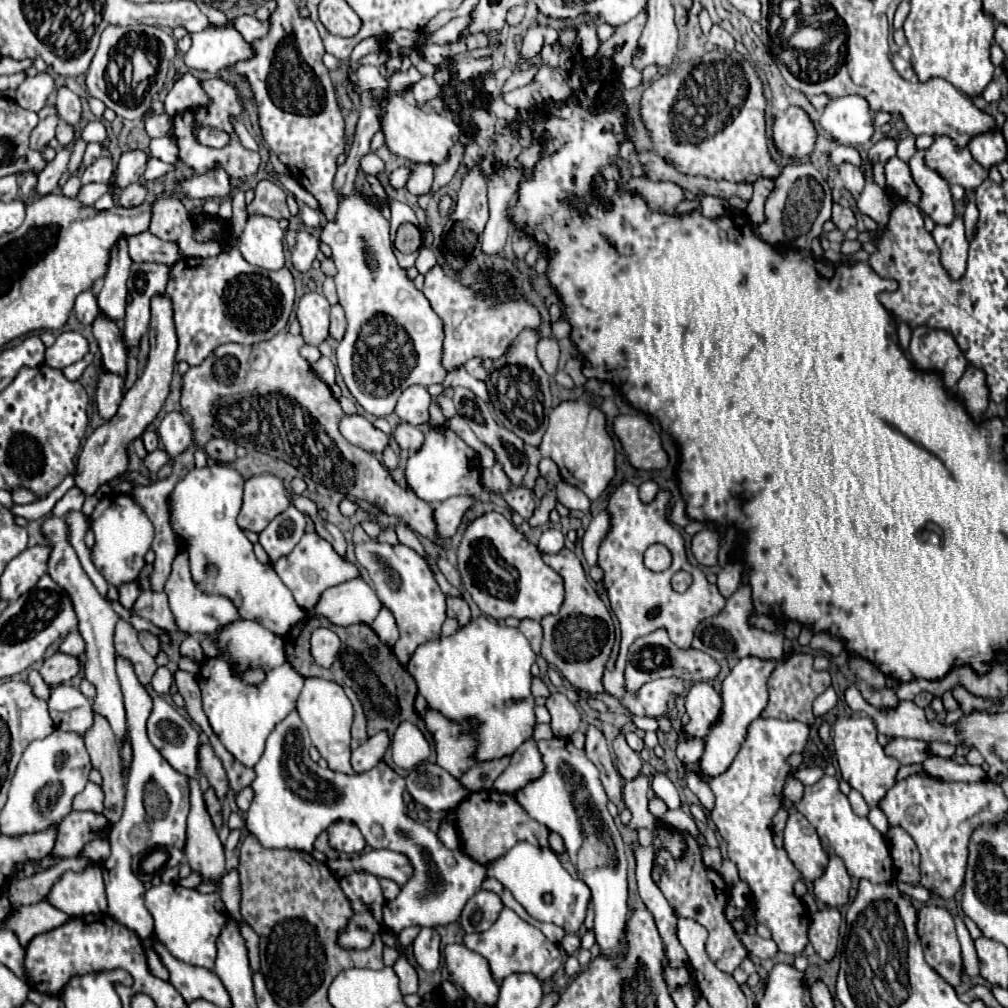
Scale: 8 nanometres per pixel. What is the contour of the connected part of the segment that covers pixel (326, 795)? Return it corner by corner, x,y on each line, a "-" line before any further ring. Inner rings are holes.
293,710
267,738
267,748
255,766
257,778
251,788
255,792
247,810
247,830
257,836
265,848
293,848
311,852
317,836
333,822
345,820
359,826
371,848
387,848
409,856
415,872
401,888
401,894
387,902
383,910
385,926
399,934
407,926
445,926
455,922
465,902
479,890
485,878
485,866
475,862
461,848
449,850
435,832
411,820
405,814
405,780
385,762
361,774
343,774
335,770
319,770
309,758
311,738
307,726

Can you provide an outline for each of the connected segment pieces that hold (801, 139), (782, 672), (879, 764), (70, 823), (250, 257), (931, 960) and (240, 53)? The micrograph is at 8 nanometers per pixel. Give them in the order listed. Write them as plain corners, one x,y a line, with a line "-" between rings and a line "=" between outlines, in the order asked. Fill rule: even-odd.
789,106
773,124
773,140
785,156
805,158
815,148
817,132
803,108
=
795,654
787,660
783,660
781,664
775,666
773,674
769,676
769,704
765,708
765,716
771,718
779,718
779,720
799,720
803,724
813,726
815,724
815,716
811,712
813,700
823,694
829,686
831,686
831,676
829,672
815,672
813,670
813,656
809,654
-
805,668
807,668
807,684
805,684
=
849,716
837,718
833,726
833,744
835,744
835,758
839,762
841,776
849,776
851,788
863,794
869,806
877,806
885,792
895,784
895,774
899,770
899,762
883,752
883,746
877,742
877,730
873,722
865,716
=
73,810
57,828
57,840
53,854
63,858
73,858
81,848
93,840
107,836
109,822
103,816
93,816
93,812
=
249,216
245,230
235,238
235,248
243,258
265,270
279,270
285,266
283,230
279,222
269,216
=
924,905
917,914
917,934
921,938
927,964
951,986
957,986
961,982
963,968
951,914
941,906
=
209,28
191,36
193,44
185,54
185,64
193,70
217,74
237,60
249,60
253,50
235,28

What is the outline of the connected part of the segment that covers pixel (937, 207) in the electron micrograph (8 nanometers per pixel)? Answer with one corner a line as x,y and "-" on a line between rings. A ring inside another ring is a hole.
917,150
913,158
909,160
909,168
913,174
913,180
921,188
921,214
927,214
933,218
935,224
949,224
955,216
955,204
951,196
949,182
927,164
925,150

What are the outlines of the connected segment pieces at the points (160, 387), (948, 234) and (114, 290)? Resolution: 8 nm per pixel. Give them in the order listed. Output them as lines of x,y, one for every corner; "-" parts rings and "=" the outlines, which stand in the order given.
167,295
154,296
151,300
151,314
153,314
151,328
149,328
151,352
149,352
149,362
147,362
143,376
139,376
133,388
123,396
119,404
119,412
87,438
79,454
77,470
75,470
75,486
85,496
95,494
101,484
113,480
115,476
123,474
129,468
127,444
145,432
145,428
155,420
155,416
159,414
159,410
163,408
167,400
169,382
171,382
171,374
175,368
175,352
177,352
171,299
=
955,216
949,226
935,226
933,238
941,250
943,268
949,272
949,276
953,276
953,280
959,280
965,274
969,250
963,216
=
119,240
117,248
113,248
111,264
103,280
103,288
97,296
99,312
109,320
117,322
125,318
127,304
127,276
133,260
127,254
127,240

